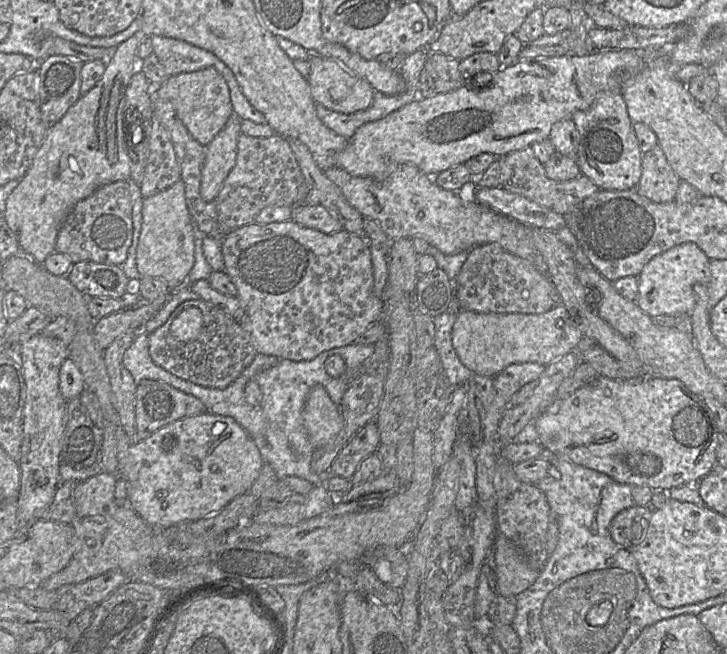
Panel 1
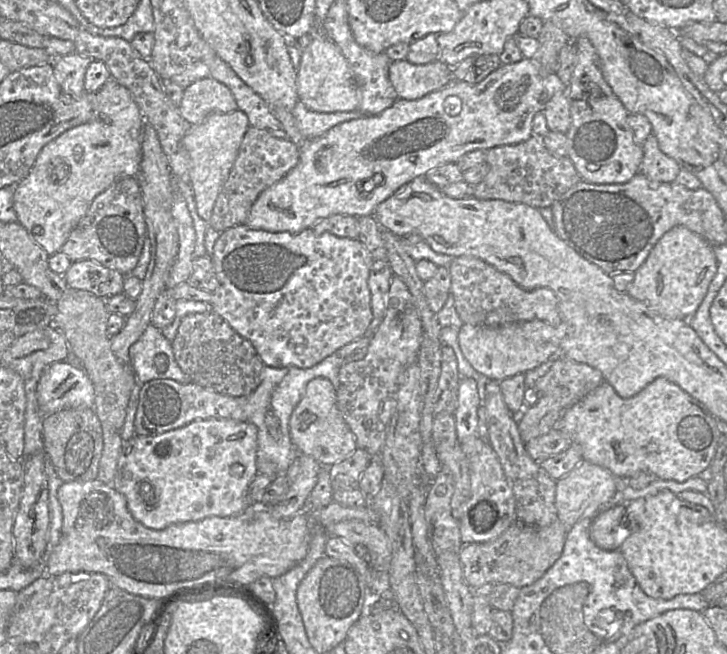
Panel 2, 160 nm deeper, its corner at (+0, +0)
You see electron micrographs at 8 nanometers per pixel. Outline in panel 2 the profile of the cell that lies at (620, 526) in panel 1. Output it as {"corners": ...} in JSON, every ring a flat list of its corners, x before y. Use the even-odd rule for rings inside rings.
{"corners":[[612,504,592,519,589,536,599,548,606,551,619,549,622,536,628,533,626,504]]}

